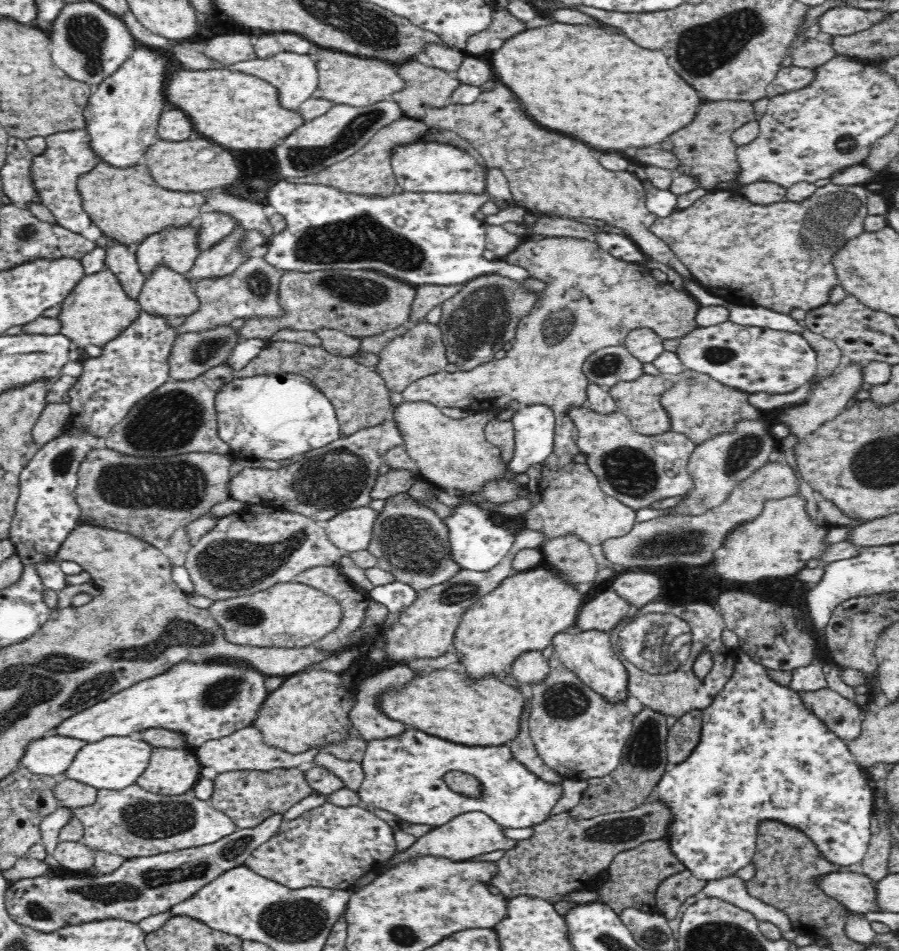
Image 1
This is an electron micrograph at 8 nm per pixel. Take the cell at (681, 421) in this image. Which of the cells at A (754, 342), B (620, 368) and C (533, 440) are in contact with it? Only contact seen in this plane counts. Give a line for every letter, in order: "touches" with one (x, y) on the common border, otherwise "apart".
A: touches (717, 380)
B: apart
C: apart

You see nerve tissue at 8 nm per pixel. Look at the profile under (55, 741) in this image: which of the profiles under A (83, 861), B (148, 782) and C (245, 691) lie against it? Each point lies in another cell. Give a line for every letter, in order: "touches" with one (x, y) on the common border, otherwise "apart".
A: apart
B: apart
C: touches (71, 737)

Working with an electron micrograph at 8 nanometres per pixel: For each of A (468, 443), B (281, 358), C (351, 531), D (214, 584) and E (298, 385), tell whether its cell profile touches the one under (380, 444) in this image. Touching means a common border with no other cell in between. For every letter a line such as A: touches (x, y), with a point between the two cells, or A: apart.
A: touches (398, 428)
B: touches (366, 427)
C: touches (343, 511)
D: touches (301, 513)
E: touches (318, 448)

